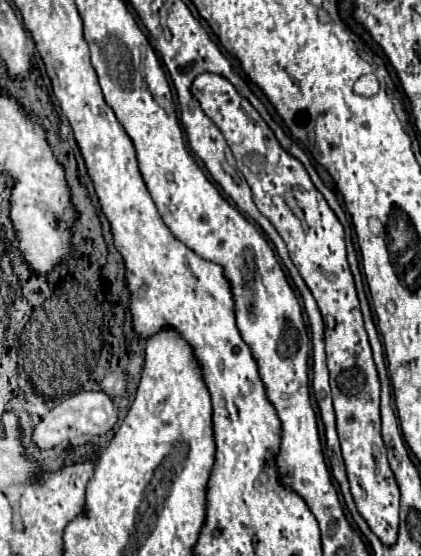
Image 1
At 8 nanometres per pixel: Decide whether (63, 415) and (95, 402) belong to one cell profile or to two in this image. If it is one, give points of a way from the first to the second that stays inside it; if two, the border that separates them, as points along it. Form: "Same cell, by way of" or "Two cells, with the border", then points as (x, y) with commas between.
Same cell, by way of (80, 415)

